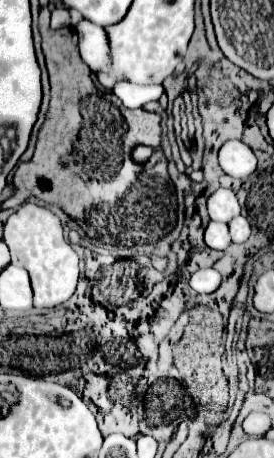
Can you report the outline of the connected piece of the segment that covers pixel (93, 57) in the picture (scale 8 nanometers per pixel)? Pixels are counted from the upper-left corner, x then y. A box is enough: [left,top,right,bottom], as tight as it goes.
[77,19,109,73]

